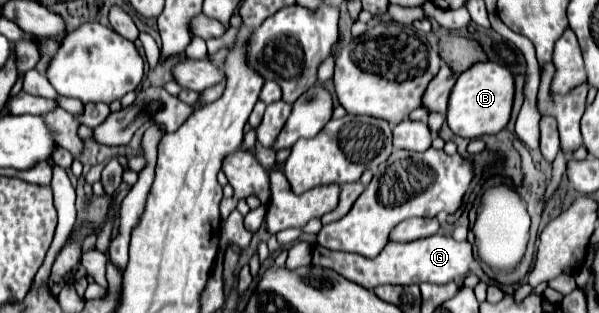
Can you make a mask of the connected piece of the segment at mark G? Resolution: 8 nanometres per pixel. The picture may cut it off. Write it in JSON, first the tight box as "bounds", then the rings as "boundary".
{"bounds":[312,236,474,290],"boundary":[[[428,236],[424,240],[414,240],[408,244],[396,244],[388,242],[382,252],[376,258],[364,258],[360,254],[350,254],[350,252],[334,252],[334,250],[324,250],[322,246],[314,246],[312,254],[312,264],[332,268],[344,278],[372,290],[380,284],[448,284],[448,282],[458,282],[464,280],[468,274],[468,266],[474,262],[472,246],[468,242],[456,242],[450,236]]]}

